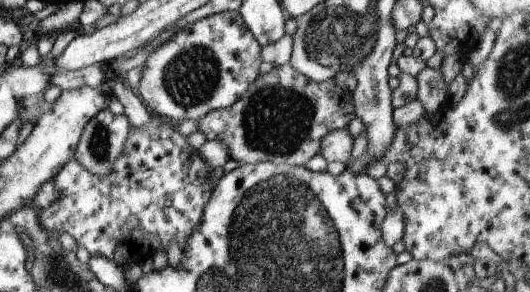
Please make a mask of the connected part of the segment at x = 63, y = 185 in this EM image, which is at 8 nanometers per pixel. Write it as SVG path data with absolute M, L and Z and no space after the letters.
M158 116L139 128L131 127L121 154L113 162L113 170L107 176L95 176L81 168L74 158L53 176L57 200L47 208L38 208L39 226L47 232L67 232L77 246L83 246L89 256L105 256L118 266L139 264L159 250L165 250L169 242L185 248L185 242L193 228L199 224L203 206L207 204L215 182L211 182L211 170L203 162L198 149L187 146L187 137L181 136L174 125Z

